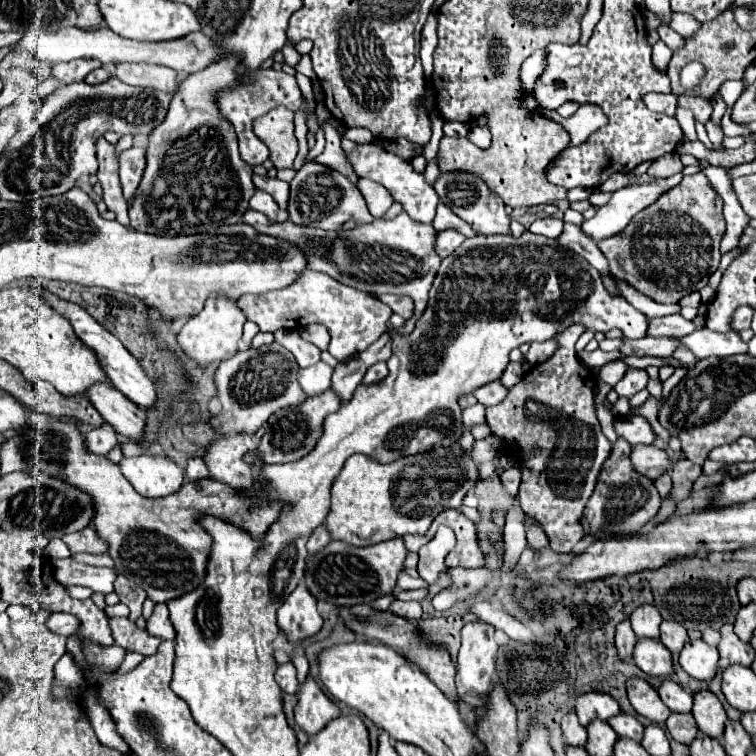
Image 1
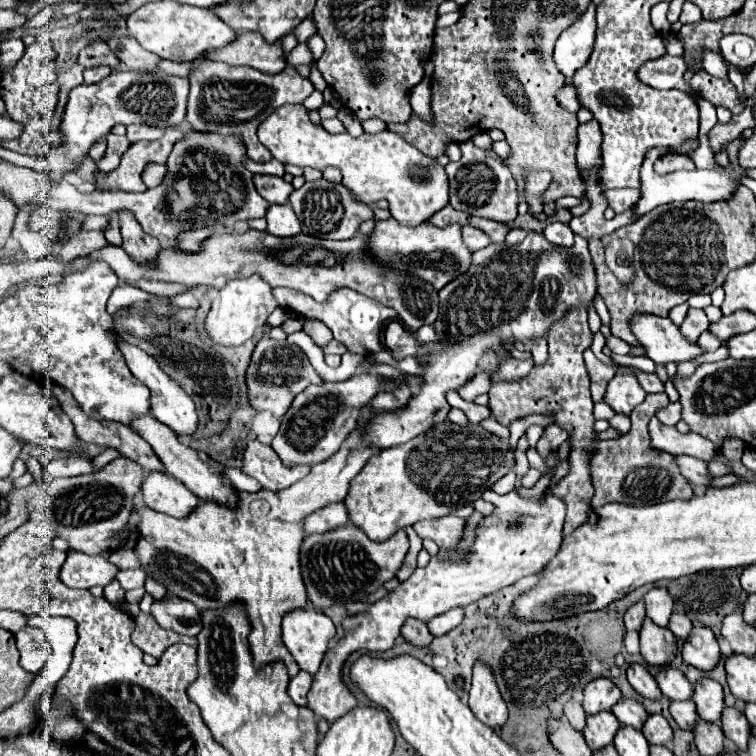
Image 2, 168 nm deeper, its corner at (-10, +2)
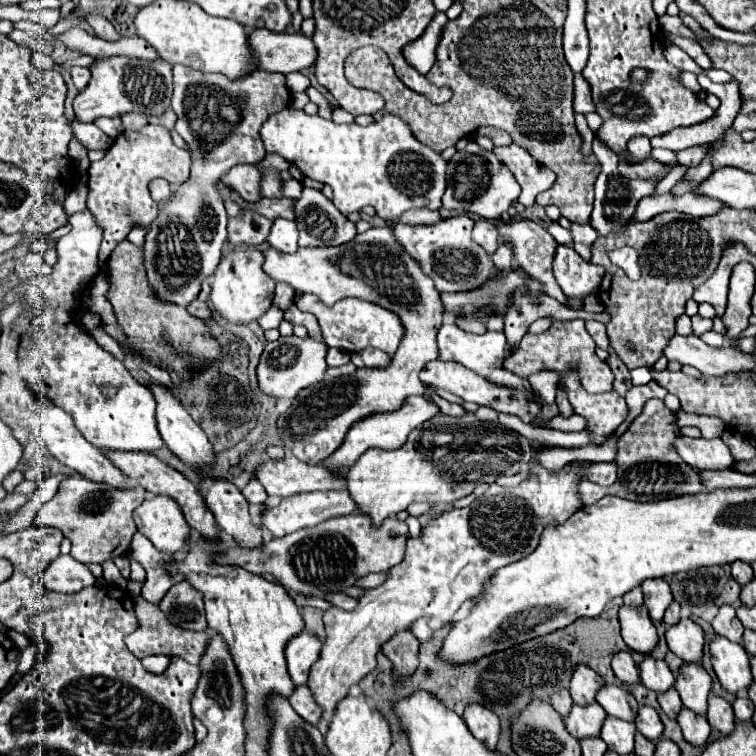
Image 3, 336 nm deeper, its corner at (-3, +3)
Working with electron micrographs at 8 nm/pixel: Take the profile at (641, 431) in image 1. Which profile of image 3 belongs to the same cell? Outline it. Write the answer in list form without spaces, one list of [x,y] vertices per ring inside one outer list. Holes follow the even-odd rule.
[[[679,437],[677,453],[689,463],[691,467],[697,467],[701,471],[705,469],[731,469],[733,463],[737,463],[729,451],[729,447],[721,439],[691,439],[691,437]]]

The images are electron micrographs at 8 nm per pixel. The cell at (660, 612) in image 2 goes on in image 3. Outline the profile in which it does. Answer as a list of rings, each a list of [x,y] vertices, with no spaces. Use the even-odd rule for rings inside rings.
[[[645,579],[641,583],[643,595],[645,595],[645,607],[649,609],[649,615],[653,621],[663,619],[665,609],[673,601],[671,597],[671,587],[663,579]]]

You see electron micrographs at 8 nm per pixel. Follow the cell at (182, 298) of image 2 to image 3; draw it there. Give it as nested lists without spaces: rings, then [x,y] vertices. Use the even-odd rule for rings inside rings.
[[[193,301],[189,307],[187,307],[187,311],[191,313],[191,315],[195,315],[195,317],[199,317],[199,319],[211,319],[213,317],[213,313],[211,313],[211,309],[209,309],[209,305],[207,303],[203,303],[203,301]]]

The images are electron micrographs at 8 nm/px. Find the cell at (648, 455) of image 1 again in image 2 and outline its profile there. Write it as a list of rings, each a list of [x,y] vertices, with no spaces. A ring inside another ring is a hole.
[[[674,456],[676,458],[676,464],[680,468],[680,474],[692,482],[694,486],[706,486],[708,480],[710,480],[710,474],[708,474],[708,464],[704,464],[704,460],[696,460],[692,456]]]

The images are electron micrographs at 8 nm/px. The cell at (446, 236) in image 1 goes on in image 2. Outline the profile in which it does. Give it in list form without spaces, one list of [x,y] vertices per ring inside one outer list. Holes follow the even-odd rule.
[[[462,226],[462,236],[464,236],[464,244],[468,246],[468,250],[480,250],[484,246],[490,244],[490,238],[478,230],[478,228],[472,228],[472,226]]]

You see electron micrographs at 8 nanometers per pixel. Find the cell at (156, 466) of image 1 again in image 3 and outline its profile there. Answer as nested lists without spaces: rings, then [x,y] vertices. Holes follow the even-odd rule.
[[[151,495],[151,499],[143,501],[135,509],[133,519],[139,533],[145,535],[161,553],[175,555],[187,547],[191,529],[173,499]]]

